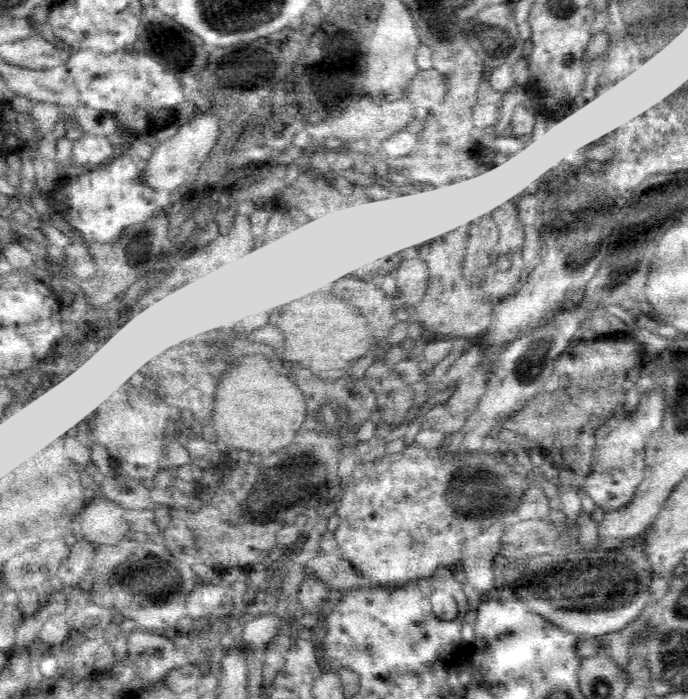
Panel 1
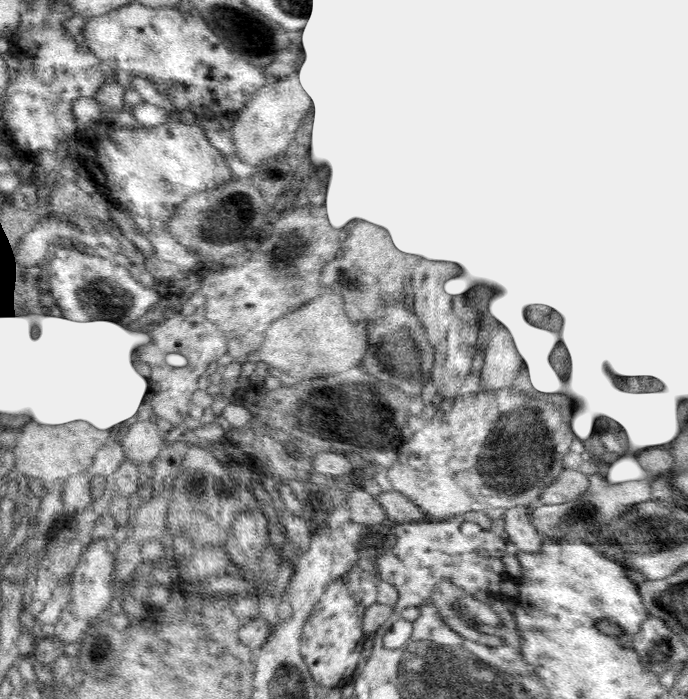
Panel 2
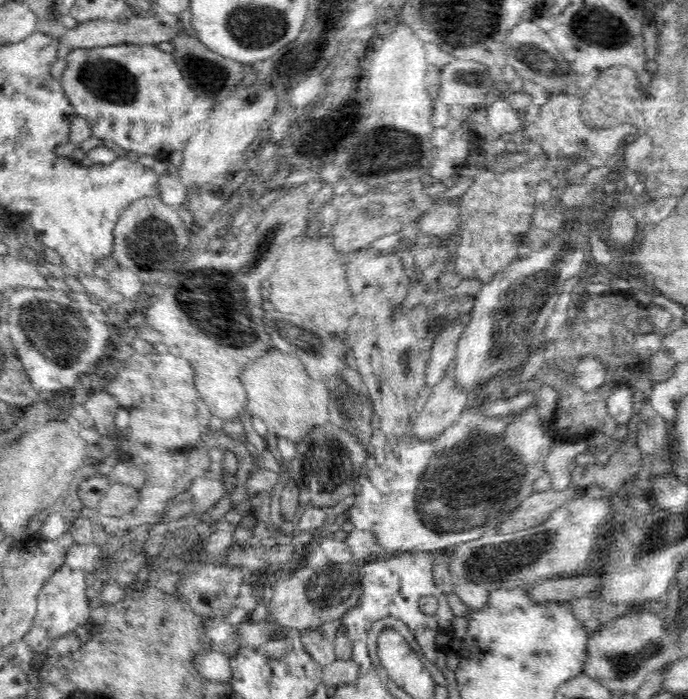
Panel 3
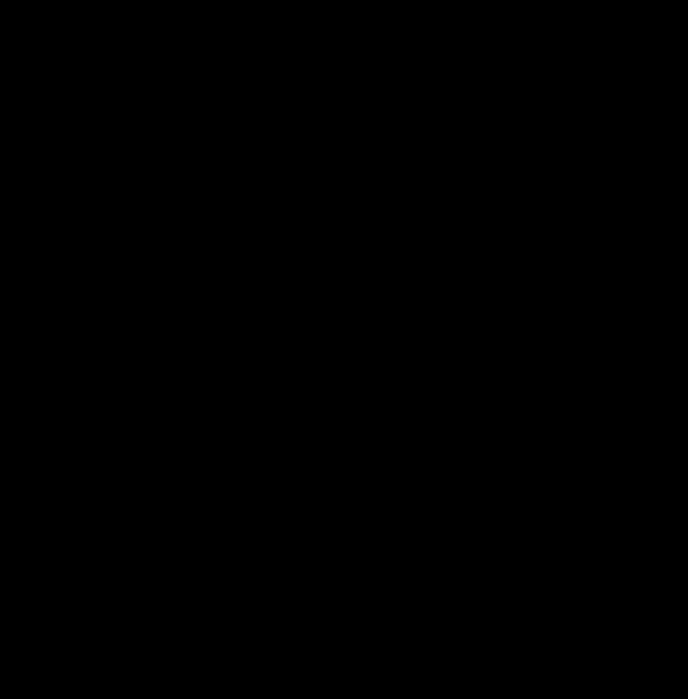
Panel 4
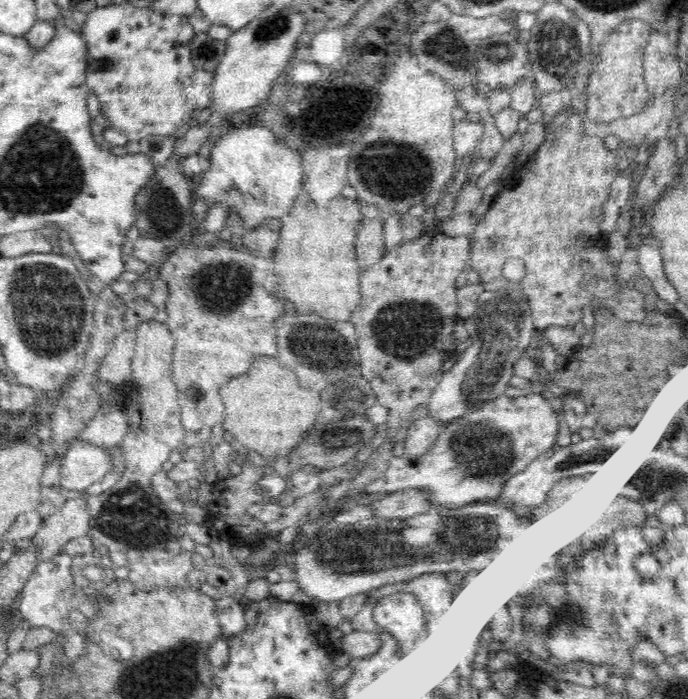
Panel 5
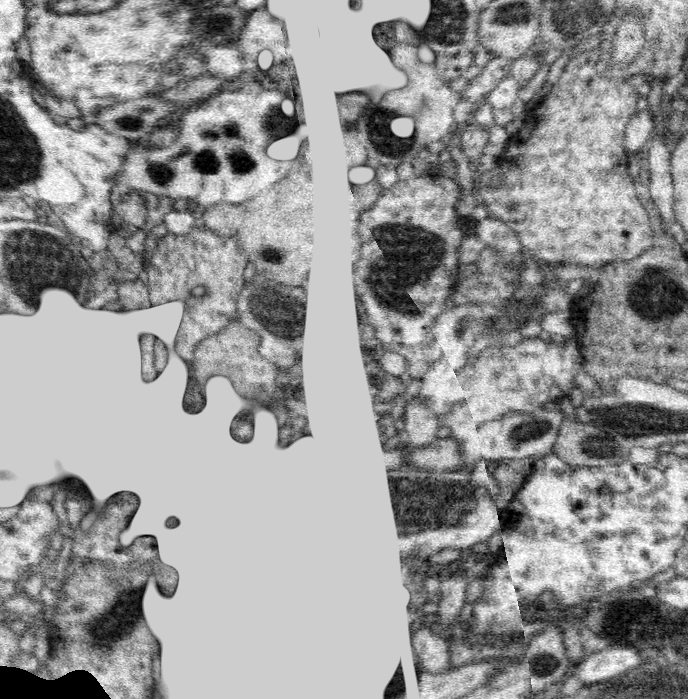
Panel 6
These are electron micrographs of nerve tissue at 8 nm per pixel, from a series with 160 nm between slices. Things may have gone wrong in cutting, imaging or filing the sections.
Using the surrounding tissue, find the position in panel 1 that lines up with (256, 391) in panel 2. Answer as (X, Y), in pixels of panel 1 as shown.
(227, 479)

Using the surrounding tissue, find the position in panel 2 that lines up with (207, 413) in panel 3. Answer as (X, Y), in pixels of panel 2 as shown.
(220, 361)

